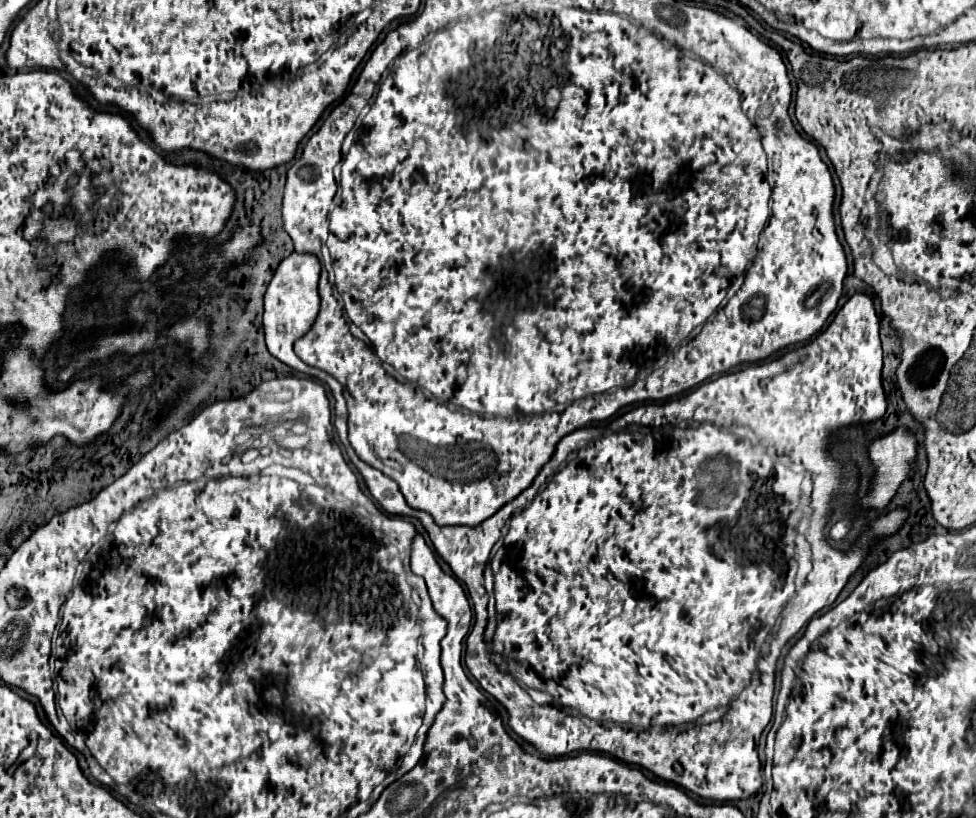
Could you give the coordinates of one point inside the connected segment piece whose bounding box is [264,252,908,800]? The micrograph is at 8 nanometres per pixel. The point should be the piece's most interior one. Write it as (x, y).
(633, 598)

